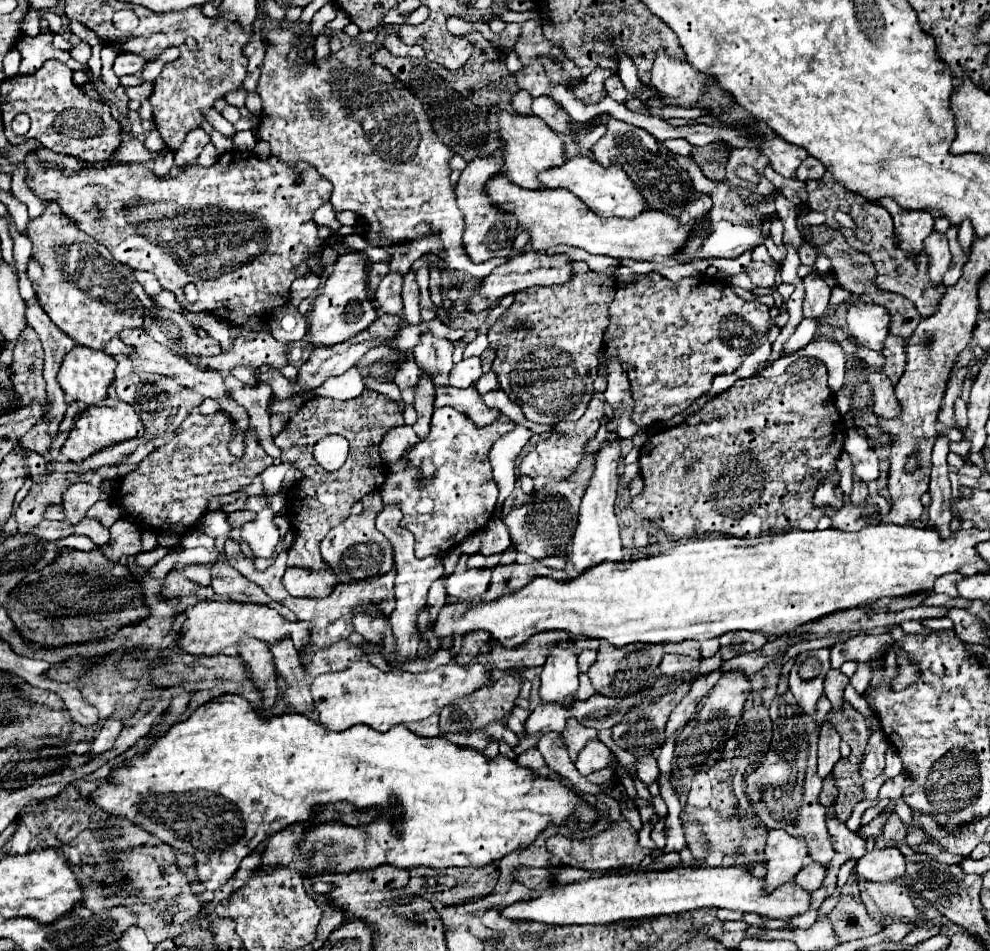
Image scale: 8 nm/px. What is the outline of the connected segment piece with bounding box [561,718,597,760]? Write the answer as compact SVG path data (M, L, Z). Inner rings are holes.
M569 718L561 736L565 740L565 746L567 746L567 752L569 752L571 760L575 760L577 754L583 750L585 742L597 738L597 732L593 728L585 728L577 718Z

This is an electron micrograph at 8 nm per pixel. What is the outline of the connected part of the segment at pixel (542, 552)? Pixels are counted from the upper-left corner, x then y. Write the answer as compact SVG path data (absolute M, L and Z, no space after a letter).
M591 456L581 460L579 468L569 478L563 480L547 478L545 486L531 494L531 502L515 506L507 516L503 516L511 542L519 552L527 552L533 558L543 560L545 556L549 556L551 548L561 548L569 544L575 532L575 520L579 516L579 500L583 496L583 488L587 486L589 476L591 476Z

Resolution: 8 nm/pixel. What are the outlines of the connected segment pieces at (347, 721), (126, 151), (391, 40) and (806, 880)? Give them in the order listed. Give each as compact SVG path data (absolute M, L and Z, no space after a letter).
M365 656L341 672L329 672L315 678L311 696L325 728L341 732L355 724L367 724L373 730L387 732L391 726L429 718L433 712L451 704L459 696L471 694L475 688L489 684L489 672L483 664L457 666L449 662L425 674L411 674L401 668L381 672Z
M133 138L131 142L125 142L119 146L119 150L115 152L115 158L119 162L141 162L141 164L149 164L153 160L159 158L159 152L149 152L141 140Z
M387 34L383 38L383 46L393 54L393 56L423 56L423 48L421 46L405 46L399 36L395 34Z
M809 860L795 876L793 884L797 884L799 888L803 888L807 892L815 892L823 884L823 878L825 878L825 868L821 864L815 864L813 860Z

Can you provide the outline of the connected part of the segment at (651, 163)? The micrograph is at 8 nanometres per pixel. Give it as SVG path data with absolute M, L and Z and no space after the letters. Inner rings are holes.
M611 118L609 130L595 144L595 148L591 148L591 152L595 154L595 160L603 166L621 164L621 168L627 172L627 176L635 182L635 186L643 194L649 210L659 210L671 216L679 216L683 208L695 200L693 196L695 188L687 170L683 170L679 162L667 150L663 150L661 144L643 128L635 128L631 124Z

